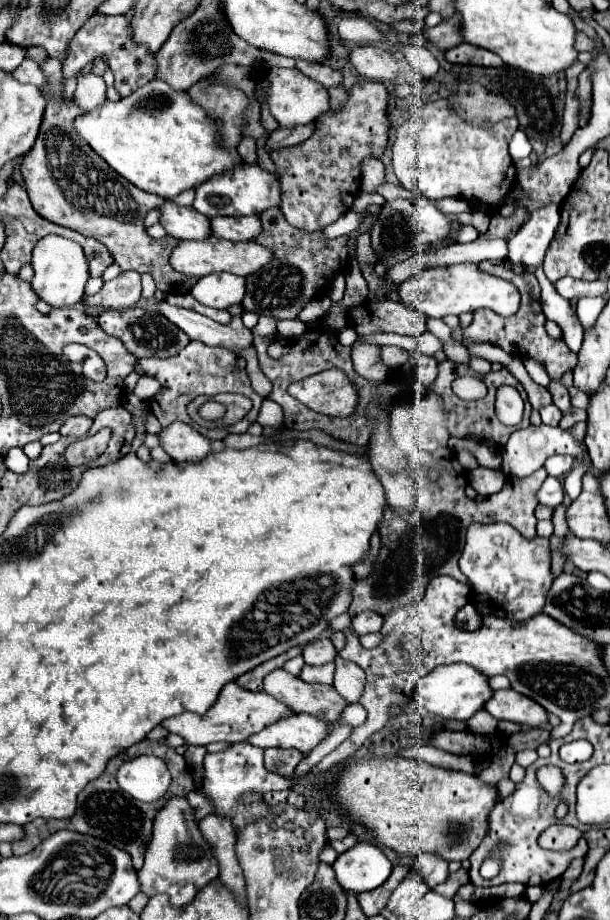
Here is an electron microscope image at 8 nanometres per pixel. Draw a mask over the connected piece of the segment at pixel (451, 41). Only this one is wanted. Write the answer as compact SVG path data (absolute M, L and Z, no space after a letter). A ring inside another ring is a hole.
M457 15L445 23L439 23L437 27L427 29L425 35L427 35L427 41L433 43L433 47L437 47L439 51L455 47L459 41L463 41L459 35L459 17Z

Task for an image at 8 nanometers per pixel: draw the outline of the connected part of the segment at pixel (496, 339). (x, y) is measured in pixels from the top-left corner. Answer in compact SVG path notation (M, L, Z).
M486 260L479 263L479 267L487 273L493 273L493 275L499 275L501 279L511 281L521 293L521 305L519 305L519 311L511 317L501 317L497 313L489 313L489 309L475 309L473 321L463 333L477 343L491 343L491 345L501 347L507 353L535 357L537 361L541 361L545 365L551 379L557 379L565 371L573 369L577 363L577 355L573 351L569 351L569 347L565 345L563 339L553 339L551 335L547 335L547 331L543 327L545 315L541 311L541 301L539 301L541 299L541 287L539 287L537 277L533 273L527 273L523 265L515 265L515 263L493 263Z

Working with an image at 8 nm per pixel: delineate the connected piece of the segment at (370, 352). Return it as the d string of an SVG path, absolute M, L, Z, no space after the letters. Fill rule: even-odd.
M355 343L351 351L353 359L353 369L357 375L365 377L367 381L375 383L377 387L385 383L387 379L387 367L379 359L379 347L377 345L367 345L367 343Z

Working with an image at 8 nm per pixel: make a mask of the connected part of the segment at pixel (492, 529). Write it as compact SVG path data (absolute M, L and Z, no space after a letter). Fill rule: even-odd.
M471 523L459 567L473 585L473 605L481 615L493 613L515 621L539 615L553 583L549 539L523 539L509 523Z

